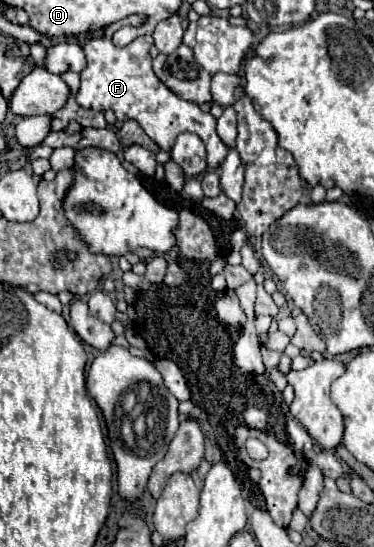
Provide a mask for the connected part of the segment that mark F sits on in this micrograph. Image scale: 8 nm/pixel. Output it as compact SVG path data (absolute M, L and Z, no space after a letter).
M106 36L98 40L88 40L84 44L88 66L80 74L82 86L76 94L76 102L82 108L90 110L116 110L116 118L122 122L128 118L136 120L144 128L144 132L166 152L172 150L178 134L198 134L206 144L208 166L218 168L228 154L228 146L216 134L216 118L210 112L202 112L198 104L182 100L156 78L152 70L150 46L152 36L140 36L124 48L116 48Z

